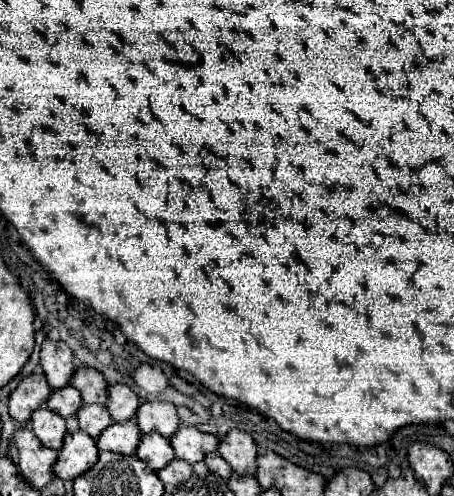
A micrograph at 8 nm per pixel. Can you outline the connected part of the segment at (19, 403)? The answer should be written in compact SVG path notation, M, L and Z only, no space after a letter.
M32 374L24 378L18 384L18 388L10 394L10 404L8 404L10 416L20 424L28 422L32 412L48 402L50 394L52 394L52 388L46 382L44 374Z

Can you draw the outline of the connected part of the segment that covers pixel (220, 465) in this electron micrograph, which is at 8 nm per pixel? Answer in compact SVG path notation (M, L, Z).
M210 452L210 454L206 454L206 466L214 472L214 474L218 474L218 476L222 476L224 480L228 480L230 478L230 474L232 474L232 468L230 468L230 464L226 464L222 458L220 458L220 454L218 452Z

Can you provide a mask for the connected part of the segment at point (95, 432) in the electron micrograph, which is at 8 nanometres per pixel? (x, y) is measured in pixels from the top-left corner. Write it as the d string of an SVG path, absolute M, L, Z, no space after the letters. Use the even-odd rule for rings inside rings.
M84 404L78 410L78 422L80 422L80 430L90 434L92 438L98 438L102 430L106 430L112 424L112 418L104 406Z

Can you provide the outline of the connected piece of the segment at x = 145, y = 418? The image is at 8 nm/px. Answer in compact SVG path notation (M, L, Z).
M144 402L138 408L136 422L144 434L158 432L166 438L174 436L180 428L176 406L170 402Z

